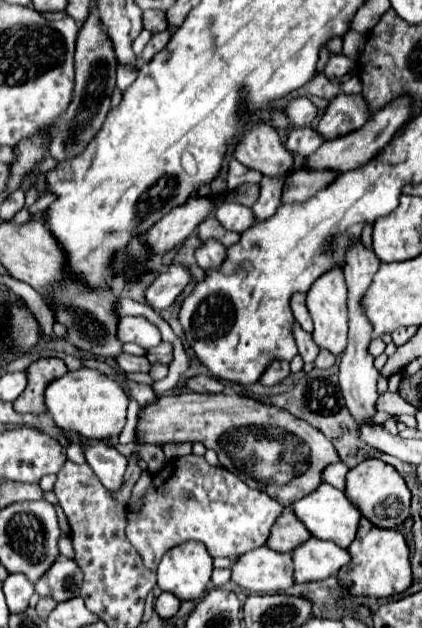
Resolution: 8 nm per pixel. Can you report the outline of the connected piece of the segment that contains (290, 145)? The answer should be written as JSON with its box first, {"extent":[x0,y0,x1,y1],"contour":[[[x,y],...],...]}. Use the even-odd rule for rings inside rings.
{"extent":[285,129,323,155],"contour":[[[297,129],[293,133],[293,139],[285,141],[285,147],[289,153],[299,153],[299,155],[311,155],[313,151],[319,149],[323,143],[323,137],[313,131],[313,129]]]}

